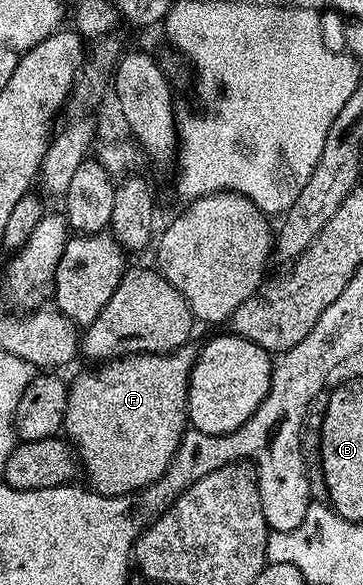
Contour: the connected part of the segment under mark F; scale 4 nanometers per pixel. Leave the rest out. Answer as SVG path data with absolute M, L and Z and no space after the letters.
M184 345L175 351L161 355L125 355L121 359L112 359L104 362L100 371L83 371L75 380L70 380L67 389L67 412L63 422L63 431L72 448L77 452L81 460L81 471L87 474L86 486L98 495L134 495L135 492L153 485L169 469L169 465L175 456L177 445L181 441L183 432L188 430L189 420L187 417L187 386L191 380L191 370L195 364L196 348Z

